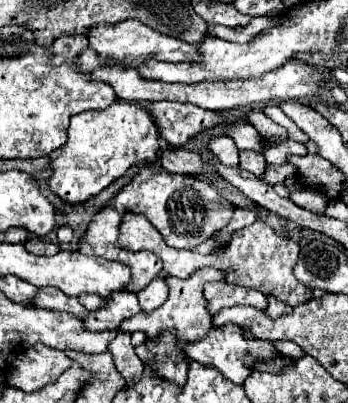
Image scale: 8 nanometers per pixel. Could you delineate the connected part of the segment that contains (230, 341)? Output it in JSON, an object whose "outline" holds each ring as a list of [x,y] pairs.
{"outline":[[[225,324],[219,328],[211,328],[207,332],[205,338],[195,340],[195,342],[187,342],[183,348],[185,356],[189,360],[195,360],[203,366],[213,366],[219,372],[223,372],[223,376],[235,384],[243,384],[245,378],[253,372],[251,364],[255,360],[273,360],[277,356],[277,350],[273,348],[271,342],[263,342],[263,340],[245,340],[241,336],[241,328],[237,324]]]}

